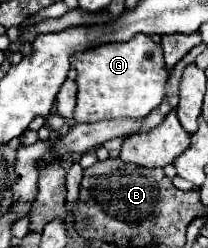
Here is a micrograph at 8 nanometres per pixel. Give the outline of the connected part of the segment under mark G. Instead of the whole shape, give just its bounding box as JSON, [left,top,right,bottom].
[71,35,169,121]

